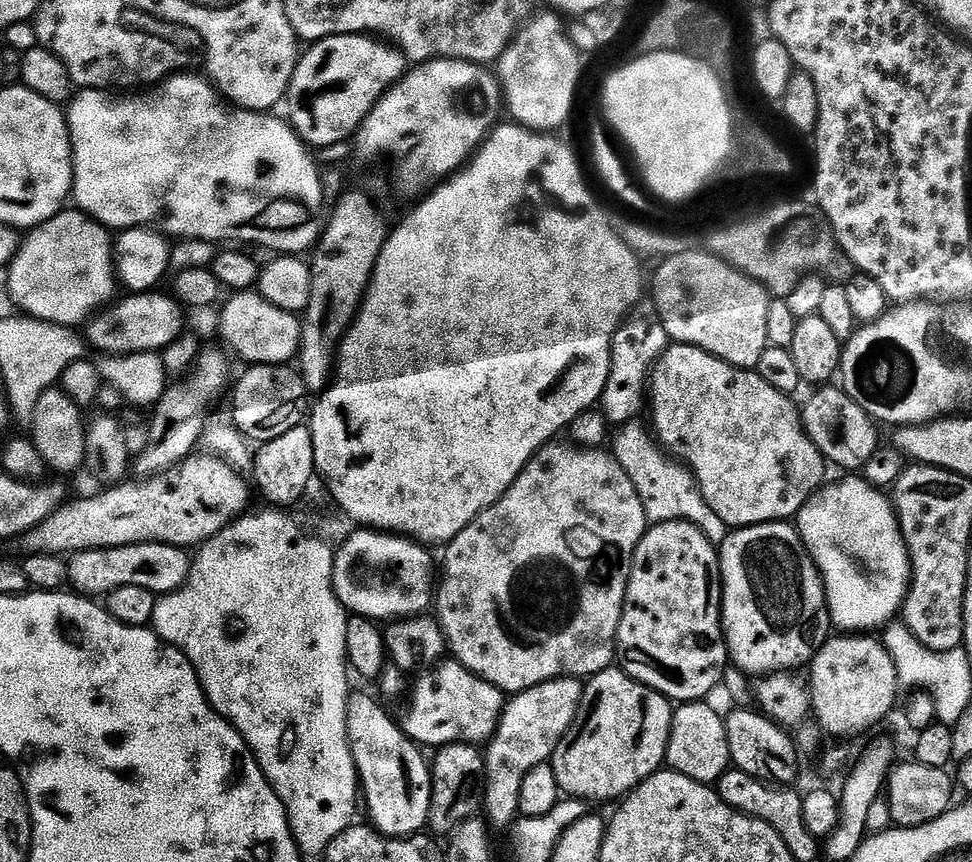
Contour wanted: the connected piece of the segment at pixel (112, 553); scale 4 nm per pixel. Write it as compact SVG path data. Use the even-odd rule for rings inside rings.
M127 544L117 548L91 548L68 560L68 584L89 598L107 598L124 586L142 586L157 594L177 592L192 572L189 553L173 544Z

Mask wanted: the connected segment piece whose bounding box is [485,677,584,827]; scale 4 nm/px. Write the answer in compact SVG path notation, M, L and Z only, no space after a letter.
M560 677L548 683L539 684L524 693L517 693L507 705L505 714L500 722L500 730L495 739L496 747L492 753L487 753L486 768L488 764L488 784L486 786L486 812L489 823L496 826L509 827L519 815L521 786L525 774L540 764L547 763L550 757L561 744L572 724L575 722L584 696L583 681L579 677Z

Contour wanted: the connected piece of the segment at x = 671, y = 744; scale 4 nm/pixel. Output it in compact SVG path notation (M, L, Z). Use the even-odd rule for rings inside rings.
M684 702L675 709L672 717L672 737L668 740L666 764L673 772L681 772L686 778L696 780L700 784L715 785L732 764L730 742L727 736L725 717L715 712L708 702Z

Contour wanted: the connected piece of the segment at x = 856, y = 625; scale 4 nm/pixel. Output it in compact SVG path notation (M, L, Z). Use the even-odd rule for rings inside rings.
M848 476L830 484L810 497L794 524L824 580L827 615L832 615L833 622L845 633L868 634L871 628L880 628L901 615L914 572L910 549L893 501L887 500L879 487L860 476Z

